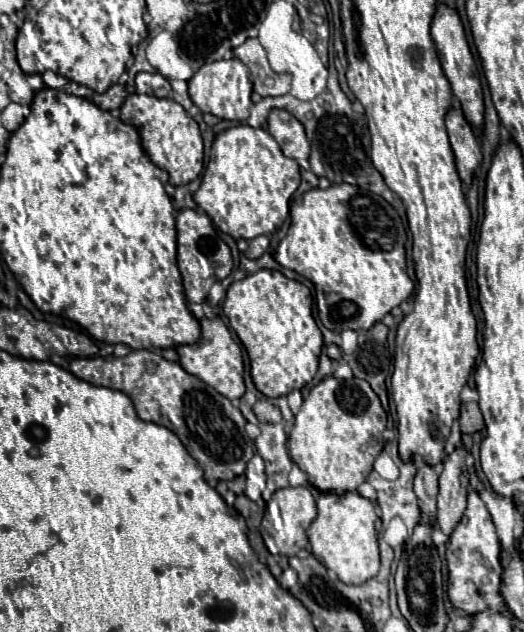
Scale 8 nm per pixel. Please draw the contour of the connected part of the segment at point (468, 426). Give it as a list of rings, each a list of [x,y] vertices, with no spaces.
[[[463,402],[461,404],[459,426],[461,426],[461,432],[465,432],[465,434],[473,434],[475,430],[483,428],[483,416],[481,416],[477,402]]]

